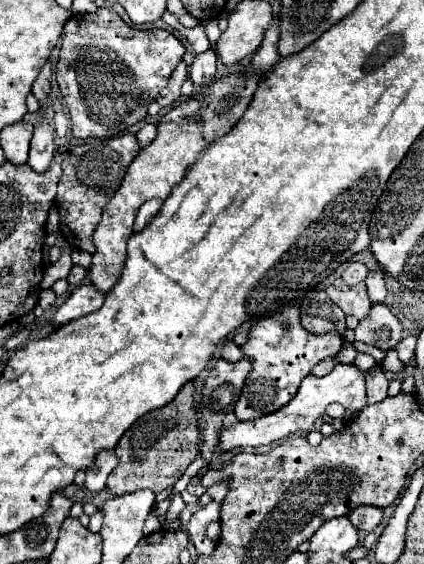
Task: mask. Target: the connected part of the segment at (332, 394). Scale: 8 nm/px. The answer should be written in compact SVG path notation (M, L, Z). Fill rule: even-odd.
M338 363L332 373L326 377L314 377L308 375L302 383L298 393L290 403L280 407L274 413L268 413L264 417L252 419L252 421L236 421L230 427L220 429L220 439L218 439L218 451L226 453L236 447L260 447L260 445L270 445L278 439L284 439L296 431L312 431L316 421L324 415L324 409L328 403L342 403L350 411L360 411L366 405L366 385L364 377L354 365L344 365Z

